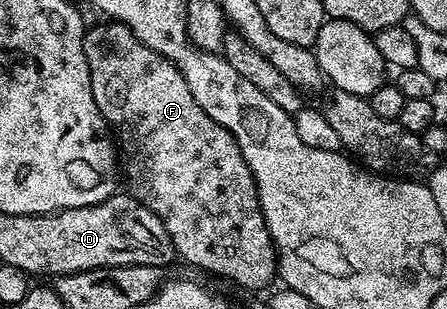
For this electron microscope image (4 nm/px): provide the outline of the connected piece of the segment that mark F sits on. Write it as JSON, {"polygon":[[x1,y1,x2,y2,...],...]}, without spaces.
{"polygon":[[102,22,106,23,98,23,95,27,87,26,85,28,82,36,84,57,88,61,88,73,92,81,92,97,96,97,96,105,109,123,116,140,116,147,120,152,120,163,124,168,124,183,125,186,126,183,130,186,127,187,129,194,139,199,148,209,152,209,152,213,156,213,156,217,160,217,179,260,183,259,184,262,191,263,192,266,199,267,202,271,223,275,224,278,231,279,236,286,247,287,250,291,258,291,261,287,268,286,270,282,275,282,278,260,274,242,268,233,264,213,258,204,256,181,248,169,248,161,244,161,244,157,240,153,240,145,236,145,234,135,228,133,228,129,224,129,224,125,216,125,216,121,212,121,212,117,208,117,208,113,204,113,204,109,200,109,200,105,196,105,196,97,192,97,192,89,188,89,188,81,184,81,184,77,178,72,174,63,168,62,160,53,148,49,148,45,140,42,136,33,132,33,132,29,128,29,122,23]]}

